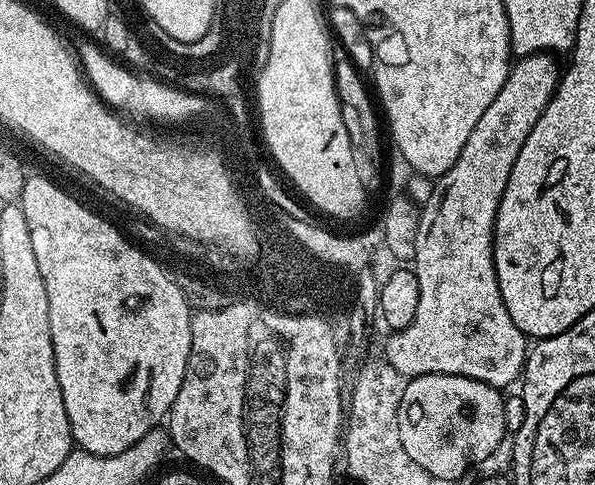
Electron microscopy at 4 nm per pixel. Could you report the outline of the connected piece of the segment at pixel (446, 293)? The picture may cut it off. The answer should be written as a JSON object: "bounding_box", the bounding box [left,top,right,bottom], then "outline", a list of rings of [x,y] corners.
{"bounding_box":[390,53,561,389],"outline":[[[536,53],[520,58],[518,60],[519,64],[516,67],[514,64],[508,70],[505,85],[501,85],[501,93],[497,93],[497,97],[493,97],[493,105],[489,105],[489,109],[485,109],[485,113],[481,113],[481,121],[477,121],[477,125],[473,125],[473,133],[469,133],[469,141],[465,141],[465,149],[461,149],[461,155],[457,157],[455,164],[446,173],[434,180],[435,188],[432,189],[431,196],[427,199],[427,204],[424,207],[422,205],[421,210],[418,212],[418,222],[423,225],[423,231],[427,231],[427,291],[423,291],[423,302],[417,301],[415,316],[410,325],[404,327],[402,331],[395,332],[397,337],[394,339],[390,351],[390,363],[394,369],[397,369],[402,374],[407,374],[410,377],[417,375],[460,375],[461,377],[476,379],[481,383],[487,383],[491,387],[500,389],[506,389],[514,379],[516,382],[522,376],[523,364],[527,361],[529,339],[528,336],[523,334],[521,329],[517,329],[513,317],[509,317],[499,292],[499,282],[495,277],[495,263],[491,257],[493,226],[495,224],[495,213],[499,208],[499,198],[503,196],[505,191],[505,185],[509,179],[513,161],[517,159],[517,153],[521,151],[521,145],[525,143],[525,137],[529,135],[533,125],[541,117],[545,105],[551,100],[551,96],[555,94],[555,87],[559,83],[561,71],[560,68],[555,68],[555,63],[551,59],[554,58],[544,57],[542,54]]]}

